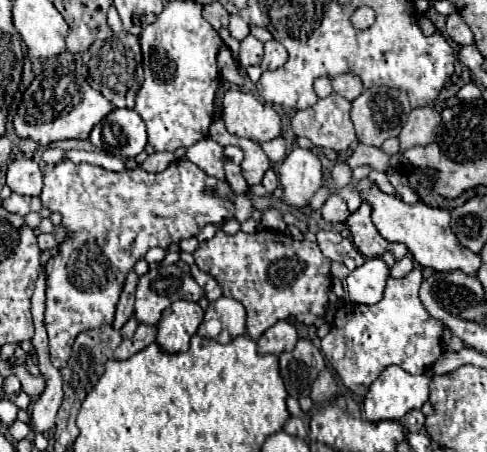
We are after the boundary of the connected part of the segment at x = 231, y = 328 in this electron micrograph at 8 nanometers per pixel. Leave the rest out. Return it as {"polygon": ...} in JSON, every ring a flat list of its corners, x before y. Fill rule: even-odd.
{"polygon":[[221,297,213,303,209,303,209,307,205,309,205,317,203,317,203,323,199,327,199,335,201,337,207,337,205,333,205,323,209,319,219,319,223,329,221,333,215,337,217,343,229,343,229,339,235,339,237,335,243,335,245,333,245,307,241,303,237,303,235,299,231,297]]}

